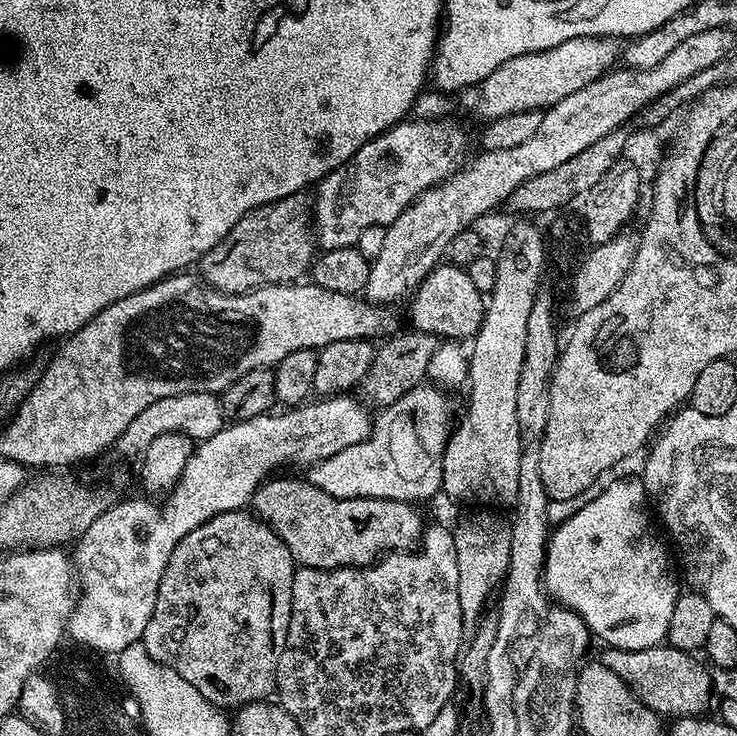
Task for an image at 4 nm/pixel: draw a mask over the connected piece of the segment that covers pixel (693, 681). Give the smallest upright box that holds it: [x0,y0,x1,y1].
[600,644,713,717]

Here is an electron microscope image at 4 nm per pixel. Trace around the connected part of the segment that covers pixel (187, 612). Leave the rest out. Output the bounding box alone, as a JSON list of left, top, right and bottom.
[142,510,294,710]

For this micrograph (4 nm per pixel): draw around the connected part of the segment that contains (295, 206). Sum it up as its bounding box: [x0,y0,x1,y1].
[198,194,314,292]

